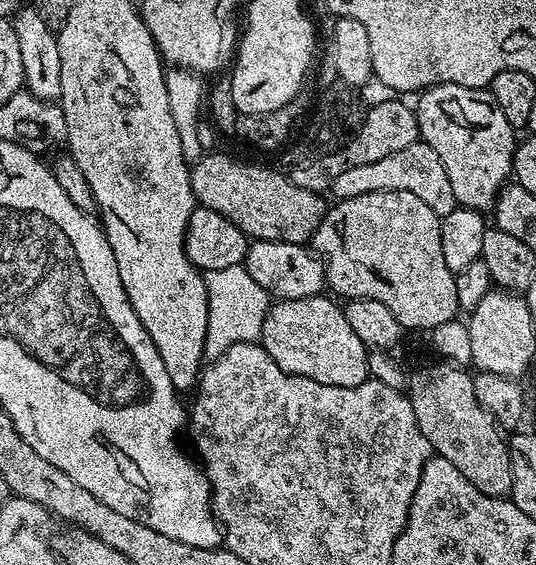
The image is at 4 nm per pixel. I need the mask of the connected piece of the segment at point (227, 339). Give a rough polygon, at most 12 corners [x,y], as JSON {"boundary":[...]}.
{"boundary":[[235,264],[205,273],[204,355],[259,339],[271,297]]}

